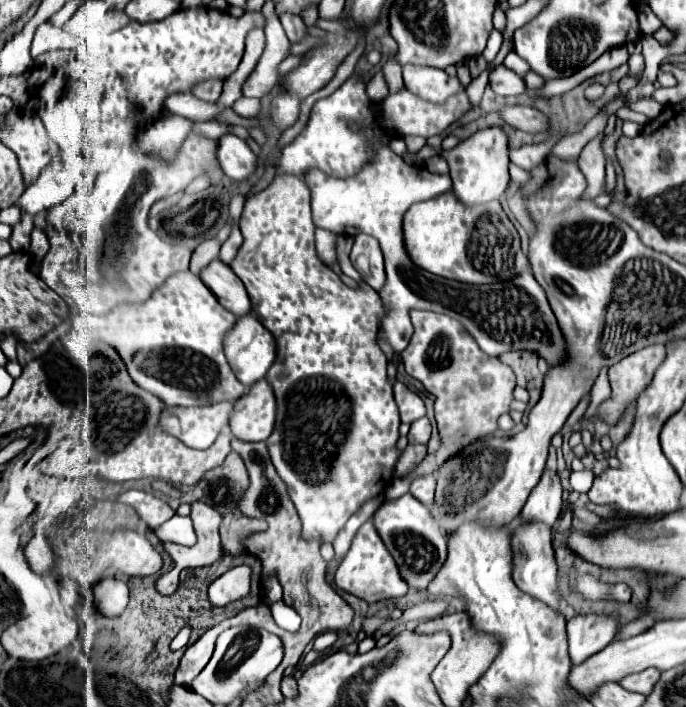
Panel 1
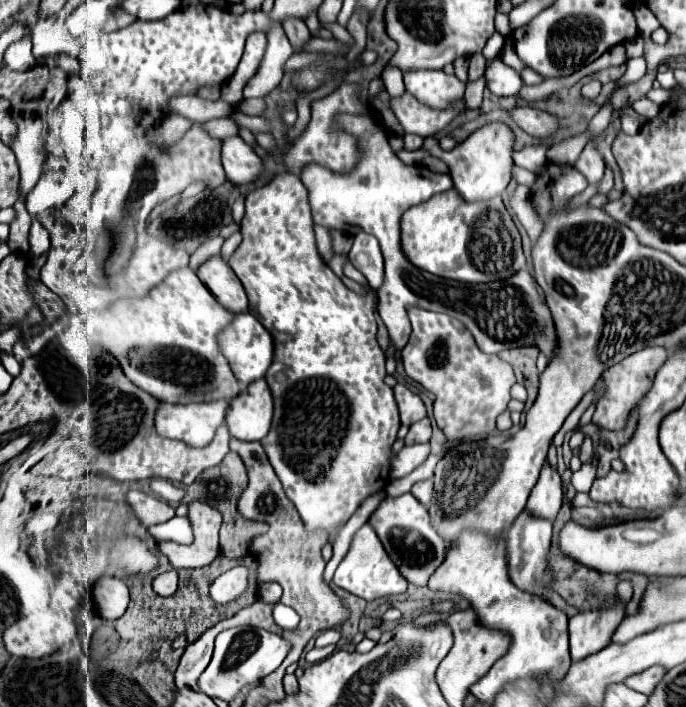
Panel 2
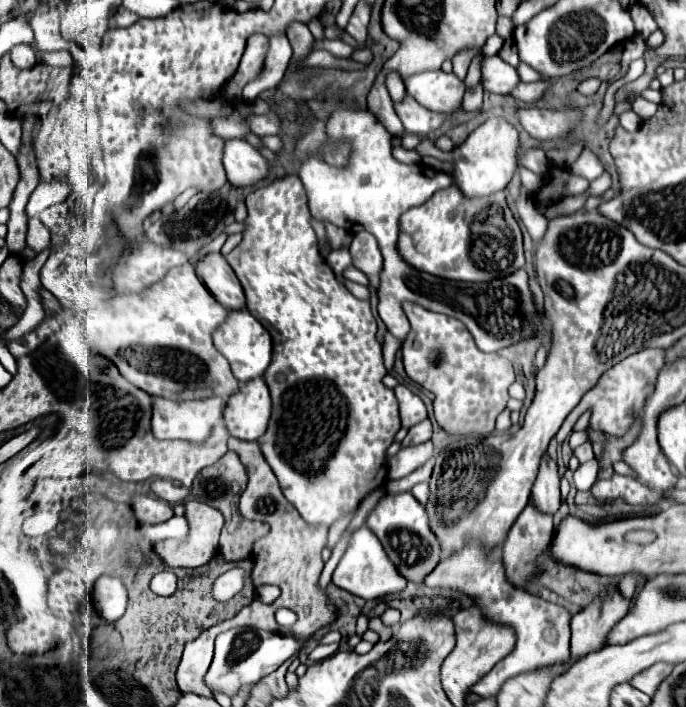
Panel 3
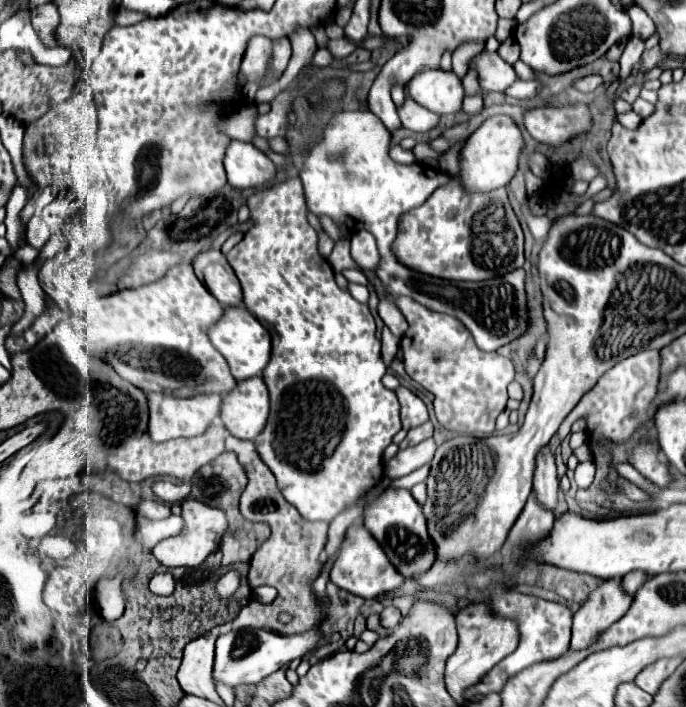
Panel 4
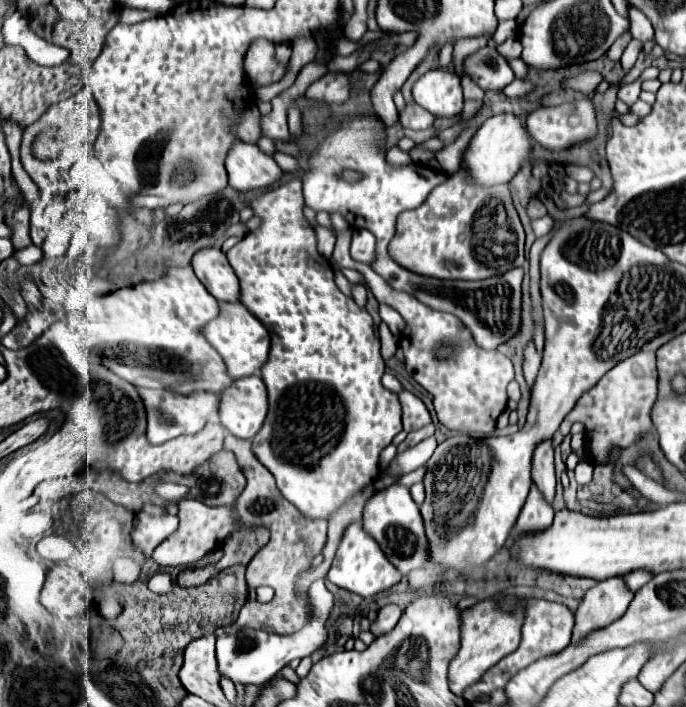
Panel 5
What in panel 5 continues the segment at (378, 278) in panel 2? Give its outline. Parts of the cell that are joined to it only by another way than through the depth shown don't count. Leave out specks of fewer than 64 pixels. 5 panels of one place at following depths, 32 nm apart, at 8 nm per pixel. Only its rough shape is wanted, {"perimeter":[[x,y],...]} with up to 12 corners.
{"perimeter":[[356,230],[350,254],[356,262],[376,260],[376,238],[368,230]]}

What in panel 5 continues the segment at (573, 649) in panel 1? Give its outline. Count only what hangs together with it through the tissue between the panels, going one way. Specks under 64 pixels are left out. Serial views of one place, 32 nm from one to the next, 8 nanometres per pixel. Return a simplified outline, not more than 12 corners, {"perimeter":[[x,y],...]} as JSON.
{"perimeter":[[624,578],[586,592],[576,610],[572,644],[624,616],[634,594]]}

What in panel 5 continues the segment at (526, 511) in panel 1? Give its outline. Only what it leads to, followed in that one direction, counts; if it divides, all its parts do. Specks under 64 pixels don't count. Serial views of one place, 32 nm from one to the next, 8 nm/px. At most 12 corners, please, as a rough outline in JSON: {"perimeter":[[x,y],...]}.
{"perimeter":[[542,442],[532,460],[532,480],[552,506],[556,496],[554,450]]}

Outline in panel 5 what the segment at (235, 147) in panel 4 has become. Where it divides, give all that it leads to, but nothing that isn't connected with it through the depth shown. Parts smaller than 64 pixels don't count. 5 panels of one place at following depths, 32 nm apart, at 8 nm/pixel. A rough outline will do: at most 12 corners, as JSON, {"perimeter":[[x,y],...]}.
{"perimeter":[[236,142],[226,156],[228,184],[256,190],[282,170],[256,144]]}

